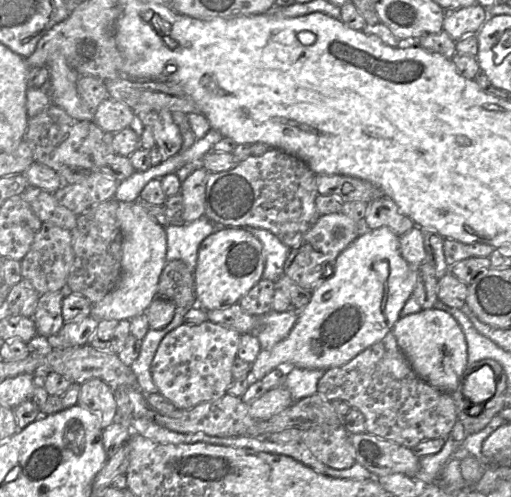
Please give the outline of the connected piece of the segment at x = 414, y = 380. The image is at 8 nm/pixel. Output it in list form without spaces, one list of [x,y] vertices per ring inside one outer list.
[[[392,331],[366,348],[348,363],[325,370],[317,386],[317,394],[328,401],[344,400],[357,408],[365,418],[366,432],[412,449],[422,441],[447,438],[458,420],[451,393],[440,391],[420,379],[397,344]]]

